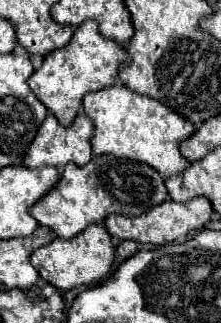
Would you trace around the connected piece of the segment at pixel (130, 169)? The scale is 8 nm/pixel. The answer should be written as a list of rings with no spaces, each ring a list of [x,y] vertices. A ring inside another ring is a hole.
[[[113,154],[93,156],[93,160],[85,166],[67,164],[61,174],[61,182],[41,198],[29,212],[41,224],[55,232],[61,238],[75,238],[91,224],[103,224],[109,214],[121,216],[139,216],[153,206],[165,202],[167,190],[165,180],[159,172],[147,164],[117,158]]]

